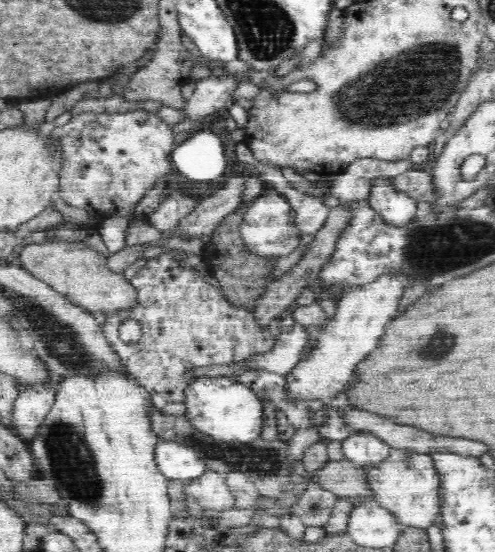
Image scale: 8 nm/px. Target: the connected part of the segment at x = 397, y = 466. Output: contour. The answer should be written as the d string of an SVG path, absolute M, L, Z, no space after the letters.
M392 448L384 461L364 468L373 498L382 508L394 513L402 527L427 529L440 517L443 499L441 477L436 462L429 454Z

